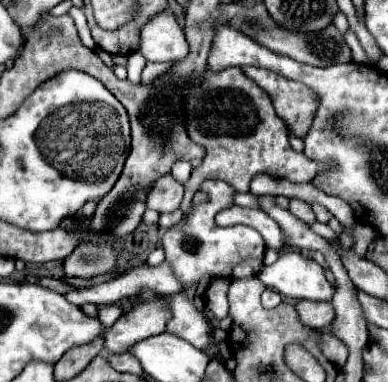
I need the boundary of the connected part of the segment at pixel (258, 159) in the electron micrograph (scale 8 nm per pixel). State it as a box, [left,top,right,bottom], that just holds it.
[182,68,322,212]

